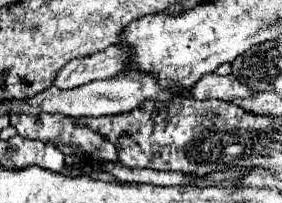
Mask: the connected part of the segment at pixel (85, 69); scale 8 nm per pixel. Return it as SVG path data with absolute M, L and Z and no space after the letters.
M111 45L105 51L93 53L89 57L73 59L65 67L59 69L53 85L59 89L75 89L95 79L109 79L123 71L121 65L127 61L127 49Z

